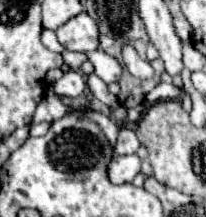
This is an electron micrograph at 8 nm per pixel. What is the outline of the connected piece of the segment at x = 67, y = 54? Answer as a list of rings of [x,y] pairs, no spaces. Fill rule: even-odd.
[[[63,51],[63,59],[65,59],[65,63],[71,67],[71,69],[79,69],[81,67],[81,63],[87,59],[87,55],[85,53],[77,53],[77,51]]]

